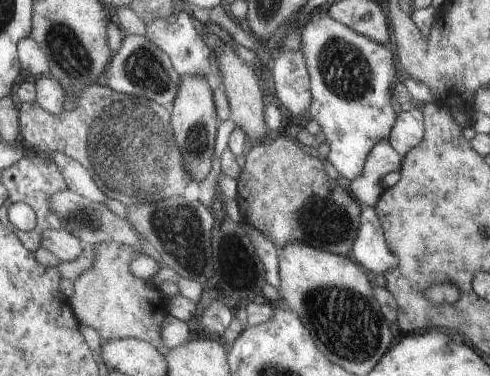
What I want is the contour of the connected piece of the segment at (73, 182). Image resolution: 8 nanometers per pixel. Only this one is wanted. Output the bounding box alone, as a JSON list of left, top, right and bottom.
[47,151,110,204]

